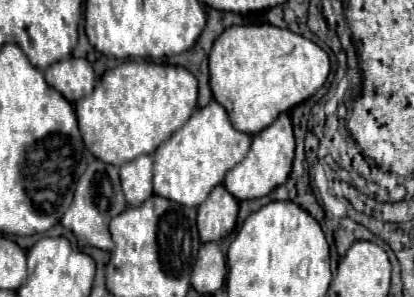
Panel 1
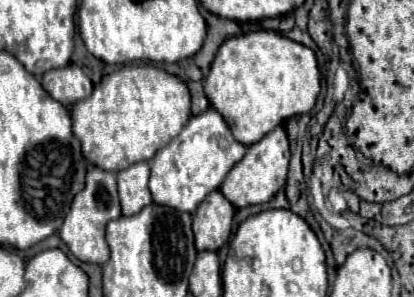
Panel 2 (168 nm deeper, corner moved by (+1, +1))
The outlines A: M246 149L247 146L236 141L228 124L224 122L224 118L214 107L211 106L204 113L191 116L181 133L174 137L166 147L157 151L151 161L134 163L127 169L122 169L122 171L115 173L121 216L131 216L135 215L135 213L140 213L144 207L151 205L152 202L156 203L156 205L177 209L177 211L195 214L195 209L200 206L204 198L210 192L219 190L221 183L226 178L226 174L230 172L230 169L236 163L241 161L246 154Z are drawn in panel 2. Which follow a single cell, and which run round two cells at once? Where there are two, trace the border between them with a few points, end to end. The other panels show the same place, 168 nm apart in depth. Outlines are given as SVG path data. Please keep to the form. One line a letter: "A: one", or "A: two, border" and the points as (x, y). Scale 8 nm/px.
A: two, border (149, 162), (147, 186), (153, 201)

